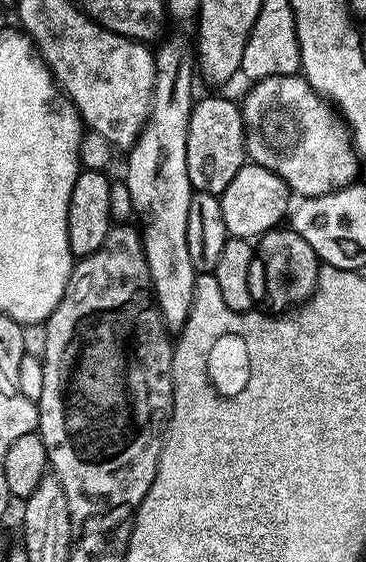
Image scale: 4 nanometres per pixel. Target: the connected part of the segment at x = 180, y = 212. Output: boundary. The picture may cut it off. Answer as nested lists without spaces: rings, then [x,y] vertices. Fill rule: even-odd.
[[[170,41],[162,45],[154,53],[156,67],[156,83],[150,104],[150,114],[146,126],[140,131],[136,143],[128,150],[130,157],[126,161],[124,180],[128,191],[132,195],[134,217],[140,226],[142,246],[146,262],[150,268],[150,278],[154,284],[154,299],[158,302],[158,313],[167,330],[181,331],[186,325],[190,314],[190,304],[194,302],[194,278],[192,259],[188,259],[188,207],[192,190],[188,179],[188,123],[190,113],[194,110],[196,92],[194,93],[194,77],[196,81],[195,56],[192,49],[182,41]]]

